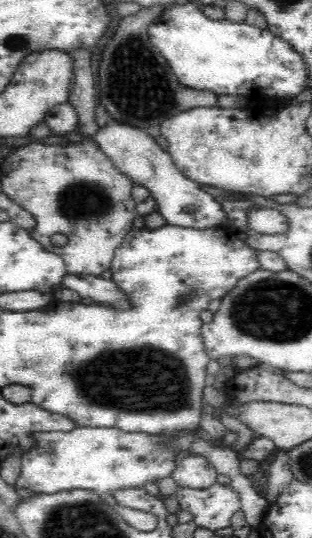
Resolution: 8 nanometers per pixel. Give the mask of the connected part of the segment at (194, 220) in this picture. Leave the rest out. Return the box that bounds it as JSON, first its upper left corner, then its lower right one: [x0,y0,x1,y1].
[93,119,229,232]

